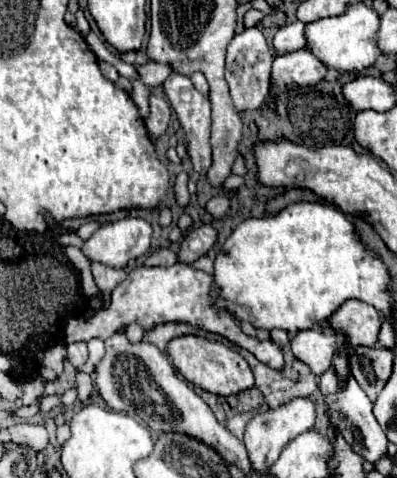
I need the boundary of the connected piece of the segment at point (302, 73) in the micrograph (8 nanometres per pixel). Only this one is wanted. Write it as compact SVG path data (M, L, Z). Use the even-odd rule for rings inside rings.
M300 49L288 55L274 57L272 73L270 73L270 97L276 99L278 95L286 93L294 87L316 85L326 75L324 63L320 63L308 49Z

